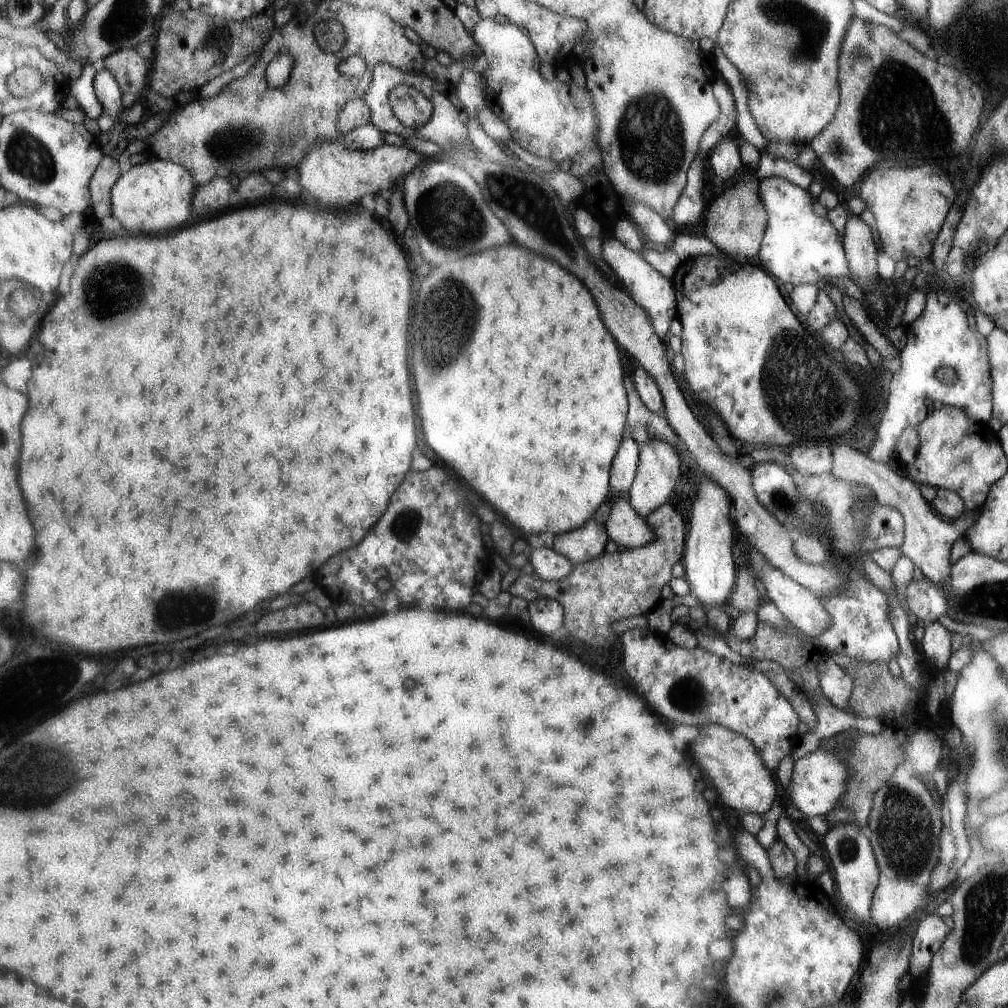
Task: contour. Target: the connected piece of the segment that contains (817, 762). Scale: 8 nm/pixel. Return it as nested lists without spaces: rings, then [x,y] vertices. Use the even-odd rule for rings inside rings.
[[[817,748],[809,756],[803,756],[795,762],[789,784],[783,794],[783,804],[789,808],[789,812],[793,812],[799,818],[827,816],[839,806],[839,802],[845,794],[845,784],[849,778],[847,774],[849,774],[847,764],[845,764],[845,760],[839,758],[839,754],[835,754],[835,750]]]

